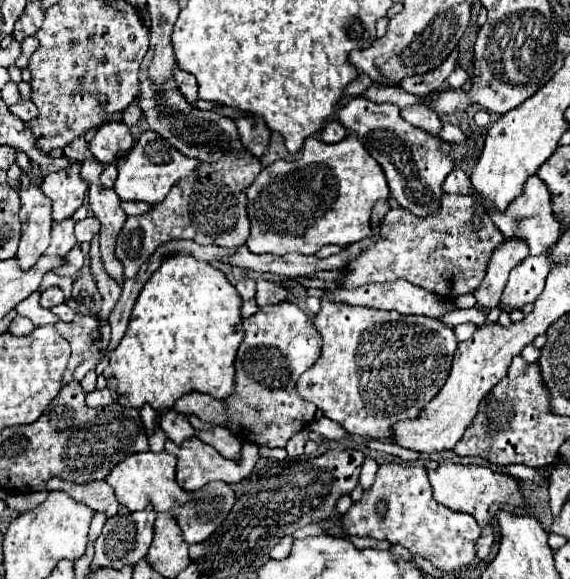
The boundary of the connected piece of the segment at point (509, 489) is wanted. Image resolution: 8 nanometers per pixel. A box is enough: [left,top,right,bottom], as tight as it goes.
[429,461,525,559]

